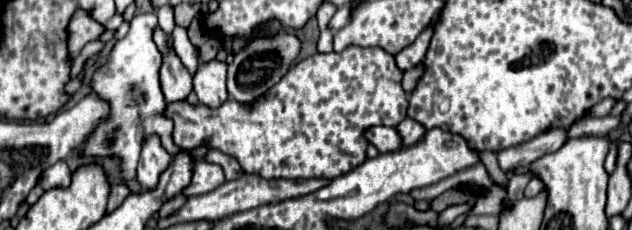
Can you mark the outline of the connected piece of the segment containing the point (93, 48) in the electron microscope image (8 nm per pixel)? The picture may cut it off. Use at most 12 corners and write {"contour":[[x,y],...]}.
{"contour":[[99,39],[84,46],[73,60],[71,80],[82,71],[84,61],[101,51],[104,43]]}

